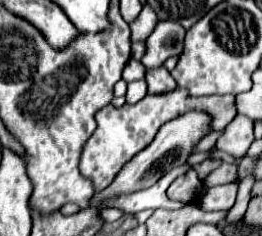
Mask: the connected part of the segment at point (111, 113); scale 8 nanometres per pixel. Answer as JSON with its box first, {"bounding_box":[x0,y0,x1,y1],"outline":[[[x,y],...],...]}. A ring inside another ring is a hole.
{"bounding_box":[79,88,235,190],"outline":[[[177,88],[169,94],[161,94],[161,96],[145,96],[143,100],[139,100],[137,104],[123,104],[121,108],[113,108],[113,104],[103,106],[97,114],[97,130],[93,132],[91,140],[85,144],[83,154],[81,154],[81,164],[79,170],[85,178],[89,178],[95,186],[95,190],[103,190],[107,188],[113,178],[117,176],[117,172],[121,170],[121,166],[131,160],[139,150],[143,150],[145,146],[151,144],[151,140],[155,138],[157,130],[161,124],[165,124],[167,120],[189,112],[189,110],[205,110],[213,116],[213,130],[221,130],[225,128],[233,118],[235,118],[235,96],[203,96],[203,98],[191,98],[187,96],[185,90]]]}

